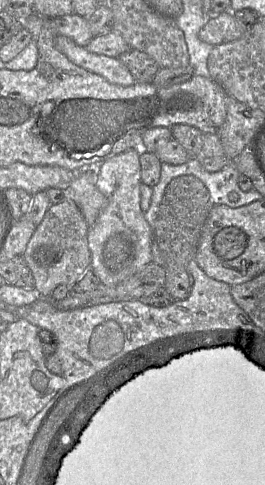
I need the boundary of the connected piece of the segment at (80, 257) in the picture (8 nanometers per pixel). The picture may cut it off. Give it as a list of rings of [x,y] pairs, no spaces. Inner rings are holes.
[[[66,199],[47,210],[22,254],[34,278],[34,288],[42,298],[50,299],[59,285],[73,286],[90,269],[88,231],[88,223],[72,200]]]

